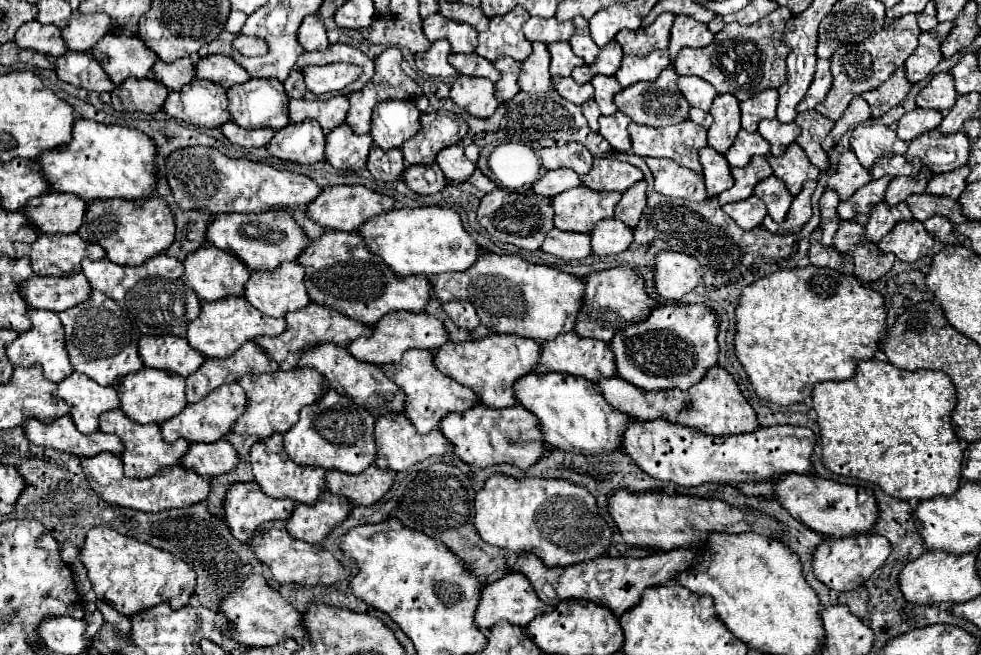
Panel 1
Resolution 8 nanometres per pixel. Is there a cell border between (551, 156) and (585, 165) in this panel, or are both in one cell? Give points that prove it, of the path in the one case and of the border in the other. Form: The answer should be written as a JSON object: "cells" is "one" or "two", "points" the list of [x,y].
{"cells":"one","points":[[568,161]]}

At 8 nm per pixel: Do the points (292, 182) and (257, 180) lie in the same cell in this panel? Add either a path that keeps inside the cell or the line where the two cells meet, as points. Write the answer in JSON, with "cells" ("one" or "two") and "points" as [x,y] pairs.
{"cells":"one","points":[[274,175]]}

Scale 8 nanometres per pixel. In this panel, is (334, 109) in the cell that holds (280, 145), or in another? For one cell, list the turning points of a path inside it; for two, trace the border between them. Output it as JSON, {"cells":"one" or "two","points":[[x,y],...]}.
{"cells":"two","points":[[291,122],[301,123],[306,119],[318,121],[318,123],[322,126],[322,129],[325,131],[325,134],[327,134]]}

